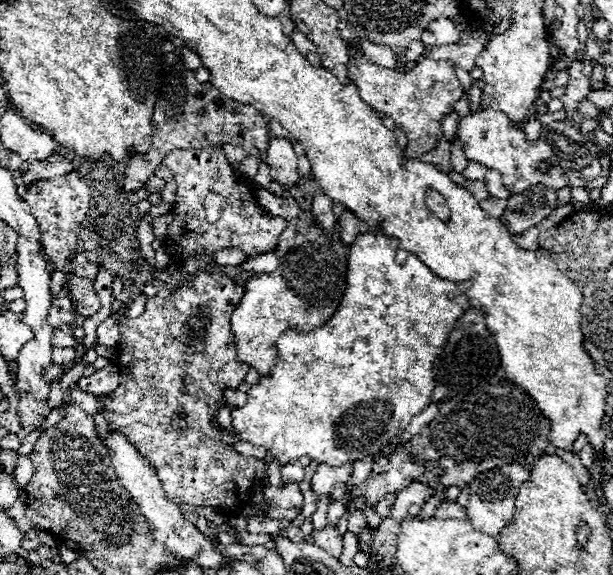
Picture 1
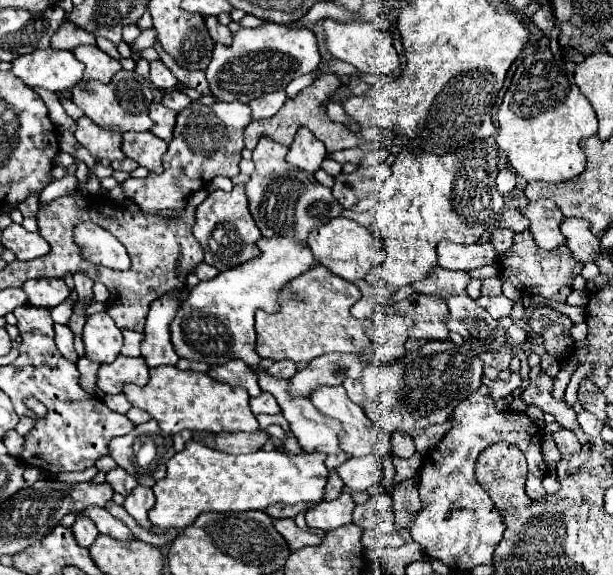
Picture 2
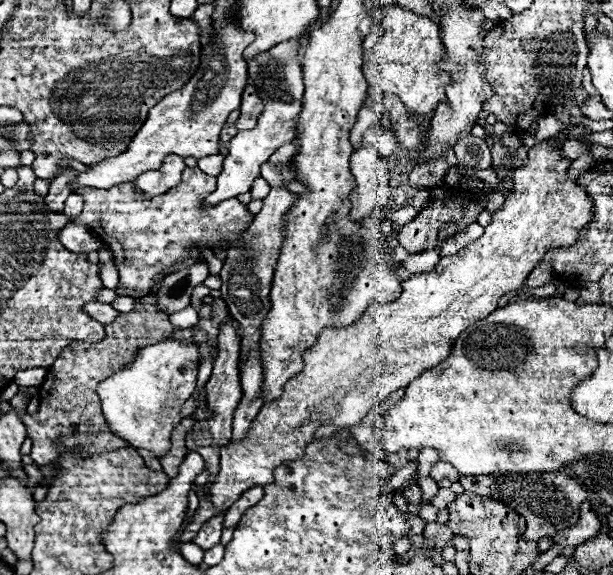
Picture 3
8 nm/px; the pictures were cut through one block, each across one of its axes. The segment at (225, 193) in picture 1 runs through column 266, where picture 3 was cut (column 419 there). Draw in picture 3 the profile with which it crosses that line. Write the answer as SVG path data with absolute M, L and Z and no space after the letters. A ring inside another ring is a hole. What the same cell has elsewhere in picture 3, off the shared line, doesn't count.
M454 194L448 200L436 200L430 206L422 208L420 214L410 224L402 226L402 230L398 232L398 244L406 248L410 254L432 250L436 248L438 230L444 224L456 222L458 232L462 232L466 224L476 222L482 210L484 208L480 206L480 202L476 200L462 202Z

